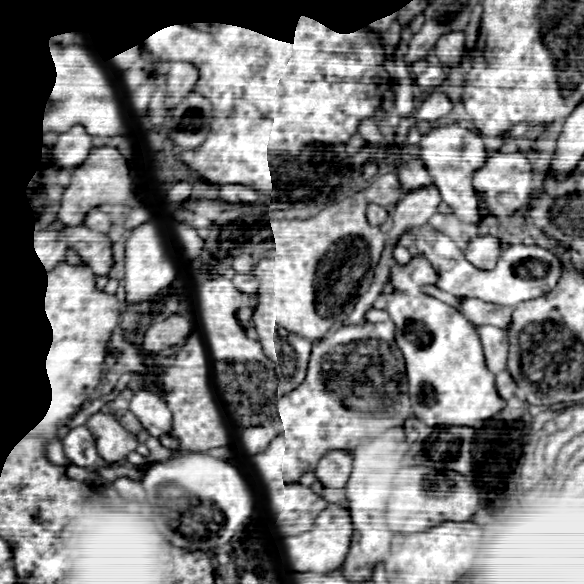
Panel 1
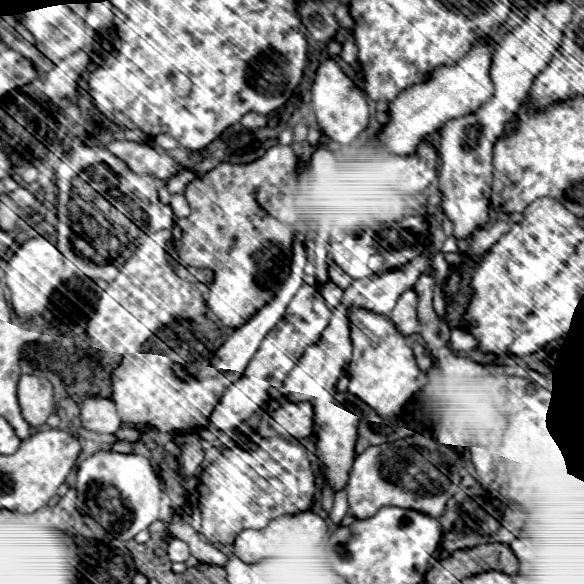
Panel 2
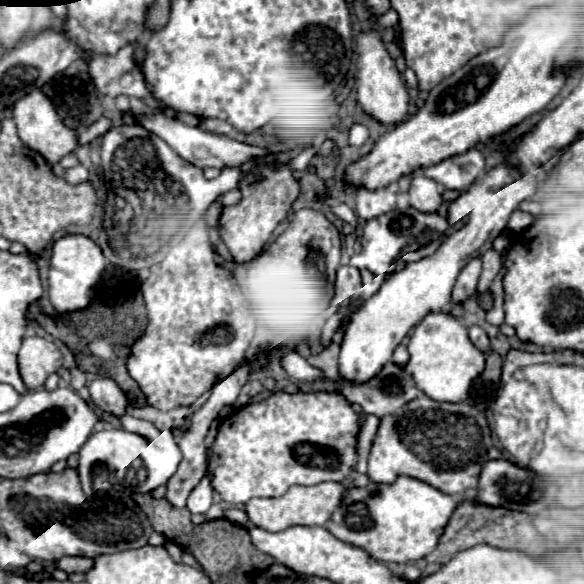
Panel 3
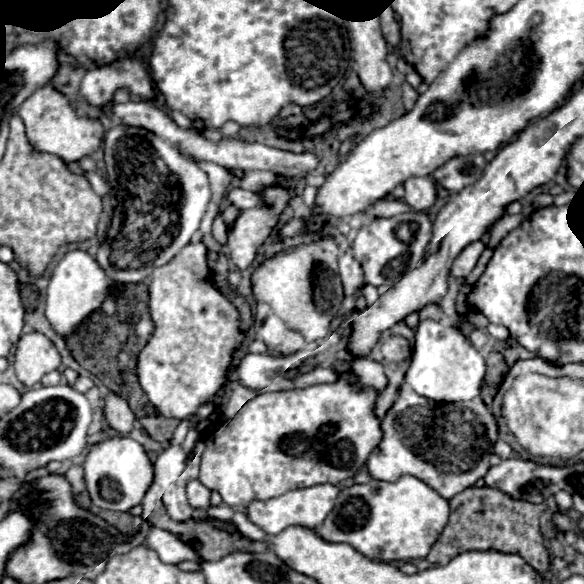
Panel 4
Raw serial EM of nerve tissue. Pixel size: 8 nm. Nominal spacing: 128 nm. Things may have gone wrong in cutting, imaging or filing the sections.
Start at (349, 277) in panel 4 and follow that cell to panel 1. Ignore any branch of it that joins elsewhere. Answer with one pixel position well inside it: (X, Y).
(341, 407)

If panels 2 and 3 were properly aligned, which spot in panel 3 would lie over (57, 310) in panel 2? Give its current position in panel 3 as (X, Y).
(96, 289)

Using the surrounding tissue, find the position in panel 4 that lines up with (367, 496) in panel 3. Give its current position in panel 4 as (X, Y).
(366, 494)

